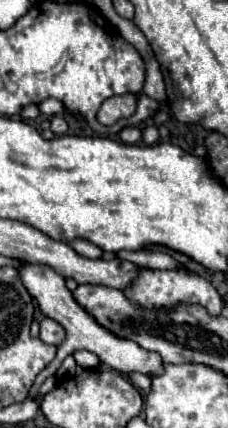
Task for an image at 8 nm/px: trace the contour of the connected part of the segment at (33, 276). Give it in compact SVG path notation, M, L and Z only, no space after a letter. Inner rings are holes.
M24 265L20 269L20 277L22 277L22 283L28 289L28 293L38 301L38 307L40 307L40 311L44 313L44 316L58 321L66 331L66 339L58 347L58 355L36 377L36 381L34 381L34 385L30 389L30 395L36 395L40 385L48 377L56 375L56 369L60 367L60 363L68 355L72 355L74 351L80 351L80 349L86 349L86 351L98 355L102 363L106 363L114 371L120 371L120 373L126 373L126 375L142 373L142 375L152 377L152 375L160 375L160 371L164 371L164 361L160 359L160 355L156 355L156 351L144 351L142 347L136 347L136 343L132 343L132 339L116 339L116 335L112 335L112 331L108 331L106 327L100 327L100 323L96 323L96 319L92 319L92 315L88 315L88 311L84 311L84 307L80 307L76 303L72 293L66 289L64 277L60 277L54 269L46 267L46 265Z

